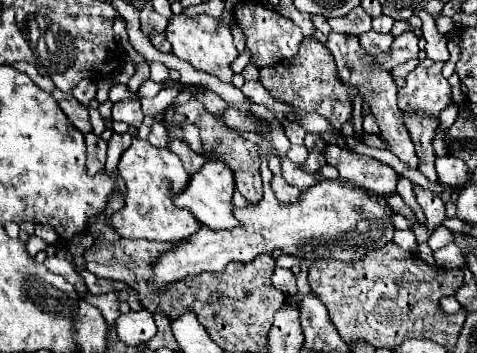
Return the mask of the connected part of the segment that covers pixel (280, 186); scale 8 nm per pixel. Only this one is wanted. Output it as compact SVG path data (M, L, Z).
M275 175L275 177L273 177L273 181L271 181L271 185L273 185L273 191L275 191L277 199L281 199L281 201L285 201L285 203L289 203L289 201L297 199L297 195L301 193L297 187L289 185L281 175Z

